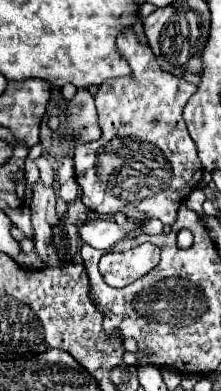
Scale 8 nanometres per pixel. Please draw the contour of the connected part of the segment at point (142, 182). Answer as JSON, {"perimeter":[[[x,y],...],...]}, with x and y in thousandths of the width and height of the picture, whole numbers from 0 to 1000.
{"perimeter":[[[561,79],[534,95],[543,141],[579,156],[597,197],[489,202],[443,223],[434,279],[452,299],[462,350],[398,371],[353,371],[335,386],[344,463],[371,483],[371,519],[452,550],[561,545],[570,555],[624,560],[715,560],[742,575],[787,575],[824,514],[896,478],[914,463],[914,417],[887,391],[887,371],[851,345],[842,315],[824,304],[824,279],[851,253],[887,238],[887,217],[733,182],[697,151],[679,120],[624,110],[606,79]]]}

